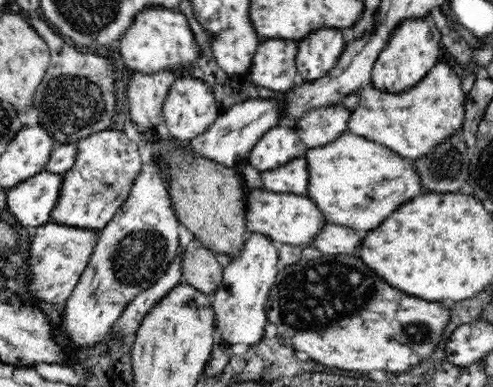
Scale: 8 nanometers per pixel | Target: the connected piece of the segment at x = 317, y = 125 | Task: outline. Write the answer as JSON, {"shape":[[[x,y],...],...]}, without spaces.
{"shape":[[[342,104],[312,107],[304,111],[292,128],[307,149],[322,147],[348,132],[350,116],[351,112]]]}

